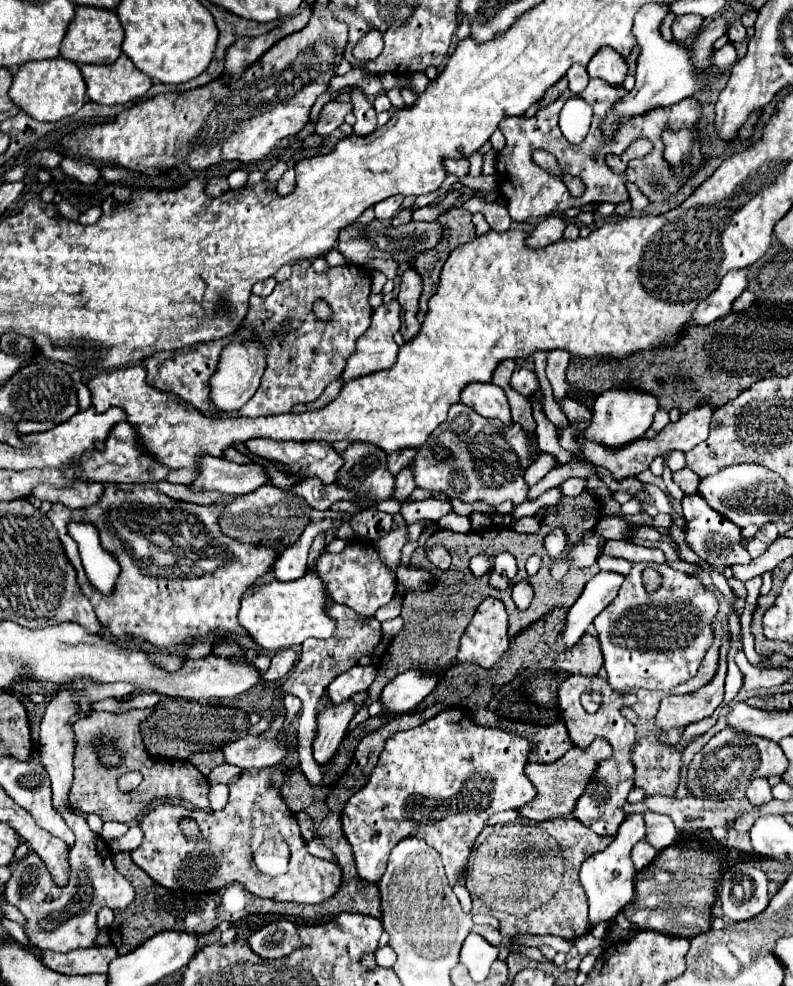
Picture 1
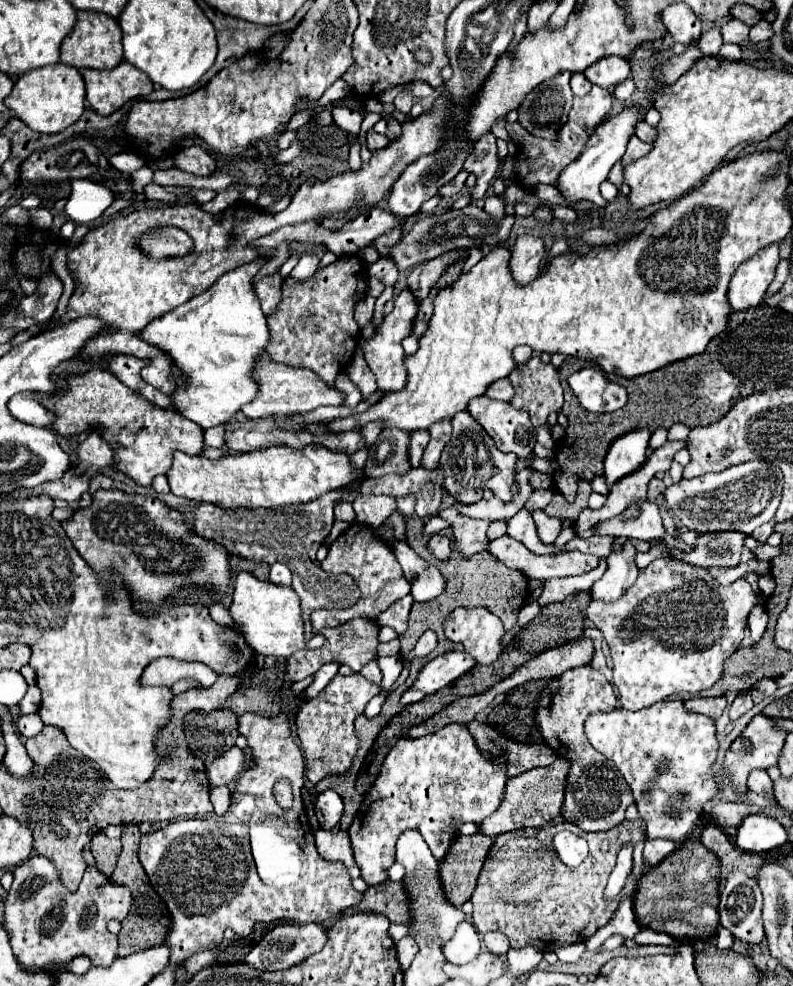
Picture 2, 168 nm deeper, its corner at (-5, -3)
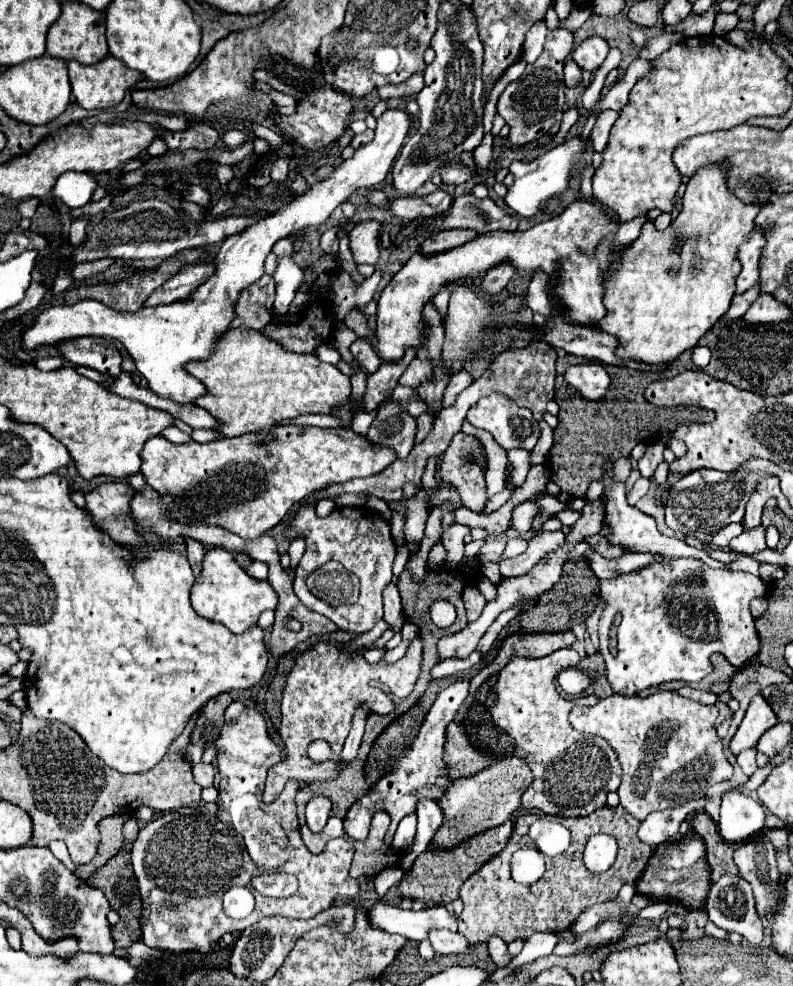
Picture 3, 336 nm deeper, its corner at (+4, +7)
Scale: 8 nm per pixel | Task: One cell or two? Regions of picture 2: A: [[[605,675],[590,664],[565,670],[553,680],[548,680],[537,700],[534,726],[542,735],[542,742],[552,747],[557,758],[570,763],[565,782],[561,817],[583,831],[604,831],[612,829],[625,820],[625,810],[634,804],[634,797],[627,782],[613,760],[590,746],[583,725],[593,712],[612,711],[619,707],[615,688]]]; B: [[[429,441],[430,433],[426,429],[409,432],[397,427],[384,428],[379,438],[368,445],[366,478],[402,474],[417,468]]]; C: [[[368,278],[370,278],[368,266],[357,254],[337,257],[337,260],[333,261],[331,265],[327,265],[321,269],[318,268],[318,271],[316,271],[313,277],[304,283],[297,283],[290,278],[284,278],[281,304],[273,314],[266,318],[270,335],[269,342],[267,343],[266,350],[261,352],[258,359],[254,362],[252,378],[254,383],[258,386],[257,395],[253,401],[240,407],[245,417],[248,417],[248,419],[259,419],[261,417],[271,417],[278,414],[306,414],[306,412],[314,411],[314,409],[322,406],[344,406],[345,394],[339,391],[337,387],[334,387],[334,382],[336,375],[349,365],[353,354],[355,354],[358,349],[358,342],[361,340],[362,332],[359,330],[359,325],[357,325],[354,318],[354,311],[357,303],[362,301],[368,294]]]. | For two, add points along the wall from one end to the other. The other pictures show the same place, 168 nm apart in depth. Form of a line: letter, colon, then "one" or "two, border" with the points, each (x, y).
A: one
B: two, border (412, 432), (408, 449), (408, 459), (411, 468)
C: two, border (265, 350), (274, 360), (284, 364), (310, 368), (326, 383), (333, 386)

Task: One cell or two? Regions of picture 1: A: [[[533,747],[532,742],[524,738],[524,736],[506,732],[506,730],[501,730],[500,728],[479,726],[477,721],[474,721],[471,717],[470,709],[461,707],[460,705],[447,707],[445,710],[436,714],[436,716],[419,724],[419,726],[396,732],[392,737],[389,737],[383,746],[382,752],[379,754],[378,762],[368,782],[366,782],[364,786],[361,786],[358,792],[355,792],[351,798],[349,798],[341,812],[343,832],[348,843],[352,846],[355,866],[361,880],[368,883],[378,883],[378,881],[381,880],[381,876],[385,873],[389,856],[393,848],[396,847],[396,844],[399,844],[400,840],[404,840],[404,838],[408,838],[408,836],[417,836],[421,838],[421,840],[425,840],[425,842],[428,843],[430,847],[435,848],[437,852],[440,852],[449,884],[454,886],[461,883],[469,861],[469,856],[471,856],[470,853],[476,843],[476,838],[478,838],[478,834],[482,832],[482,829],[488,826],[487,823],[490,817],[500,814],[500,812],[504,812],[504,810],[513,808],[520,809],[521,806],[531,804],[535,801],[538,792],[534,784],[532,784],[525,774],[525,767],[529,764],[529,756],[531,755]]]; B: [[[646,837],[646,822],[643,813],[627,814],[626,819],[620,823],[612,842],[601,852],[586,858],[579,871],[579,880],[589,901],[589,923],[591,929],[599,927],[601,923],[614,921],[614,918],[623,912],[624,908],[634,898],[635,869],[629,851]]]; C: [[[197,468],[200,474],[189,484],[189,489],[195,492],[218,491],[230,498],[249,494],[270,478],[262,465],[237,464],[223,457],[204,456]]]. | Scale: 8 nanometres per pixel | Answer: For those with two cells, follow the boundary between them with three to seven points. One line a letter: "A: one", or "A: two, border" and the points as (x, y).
A: one
B: one
C: one

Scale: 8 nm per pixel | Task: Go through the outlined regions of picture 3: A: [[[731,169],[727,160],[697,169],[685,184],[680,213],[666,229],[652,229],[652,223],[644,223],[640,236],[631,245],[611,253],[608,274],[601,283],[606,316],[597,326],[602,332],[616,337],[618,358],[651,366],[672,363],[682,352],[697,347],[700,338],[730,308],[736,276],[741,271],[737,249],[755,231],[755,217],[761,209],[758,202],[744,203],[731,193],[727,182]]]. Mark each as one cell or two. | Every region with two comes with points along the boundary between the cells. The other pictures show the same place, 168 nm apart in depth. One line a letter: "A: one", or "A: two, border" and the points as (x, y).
A: one

